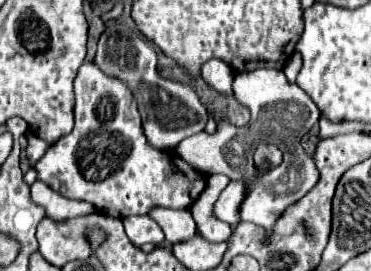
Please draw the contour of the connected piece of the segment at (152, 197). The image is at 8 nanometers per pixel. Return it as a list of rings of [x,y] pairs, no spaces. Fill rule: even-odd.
[[[83,63],[75,77],[75,127],[69,135],[61,137],[55,145],[47,149],[47,153],[35,163],[39,179],[47,183],[59,195],[67,195],[69,199],[87,201],[97,207],[97,211],[111,217],[127,217],[127,215],[147,215],[153,207],[165,209],[191,209],[195,199],[203,193],[207,185],[207,177],[193,169],[187,161],[183,161],[173,149],[159,151],[151,147],[141,129],[141,115],[137,111],[137,101],[123,83],[123,79],[115,79],[105,75],[95,63]]]

